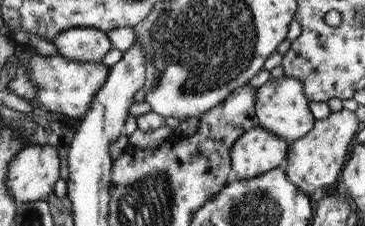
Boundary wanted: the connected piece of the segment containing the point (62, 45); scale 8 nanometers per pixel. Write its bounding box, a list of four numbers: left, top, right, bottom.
[52,27,112,61]

